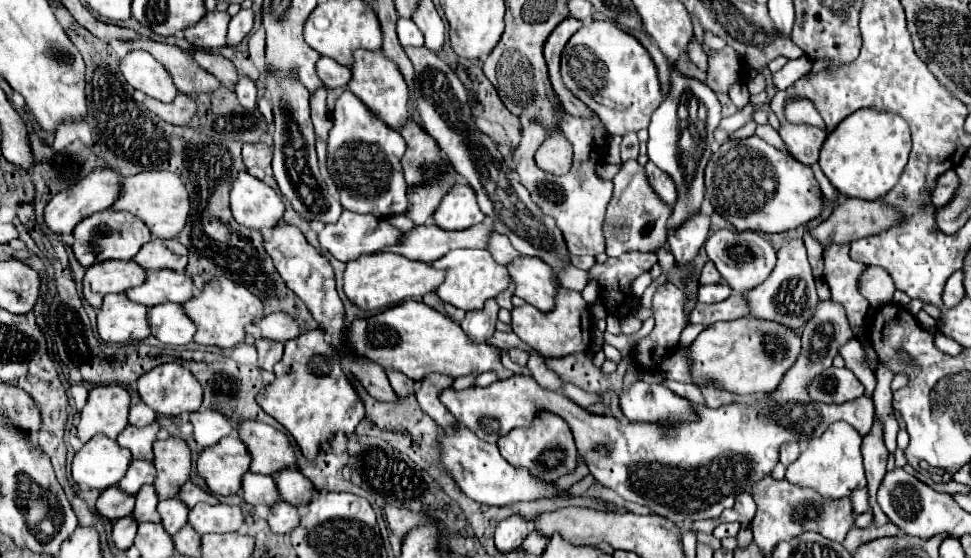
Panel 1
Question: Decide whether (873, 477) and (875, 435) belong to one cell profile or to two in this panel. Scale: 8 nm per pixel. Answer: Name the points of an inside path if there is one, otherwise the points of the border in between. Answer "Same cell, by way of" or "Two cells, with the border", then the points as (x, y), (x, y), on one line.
Same cell, by way of (873, 456)

